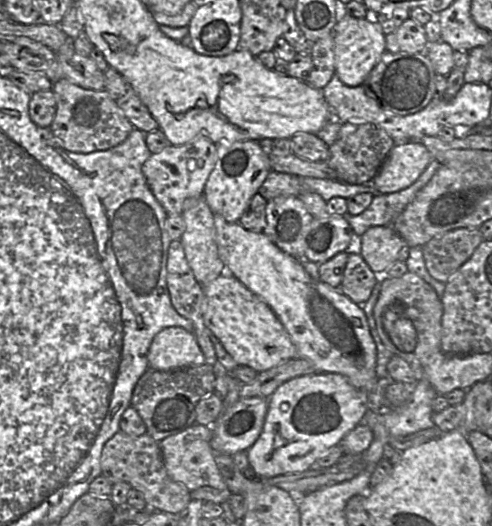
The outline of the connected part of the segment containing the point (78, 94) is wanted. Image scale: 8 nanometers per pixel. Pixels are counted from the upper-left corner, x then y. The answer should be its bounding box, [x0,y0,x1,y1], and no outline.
[49,78,134,153]

